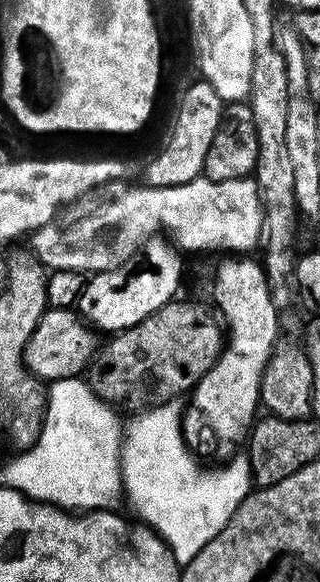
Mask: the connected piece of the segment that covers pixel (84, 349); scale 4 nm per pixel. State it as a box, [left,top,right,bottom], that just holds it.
[23,308,97,381]

